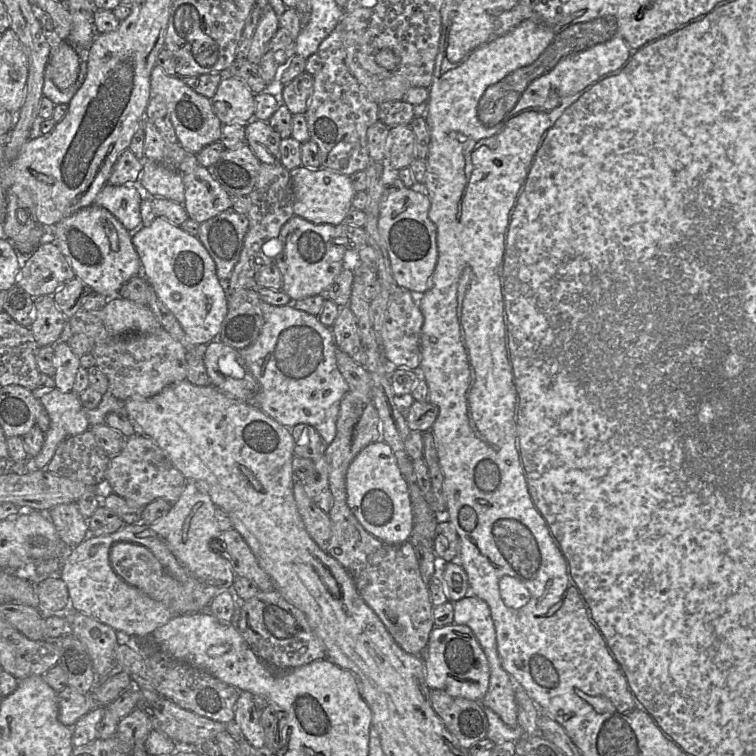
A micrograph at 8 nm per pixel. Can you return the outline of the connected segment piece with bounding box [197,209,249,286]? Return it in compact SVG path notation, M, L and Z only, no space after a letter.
M232 209L200 224L198 239L216 267L219 282L227 282L237 264L248 230L248 219Z

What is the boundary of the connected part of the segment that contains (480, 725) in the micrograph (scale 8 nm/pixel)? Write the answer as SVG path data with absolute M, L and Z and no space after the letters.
M430 690L431 705L459 744L469 749L486 738L488 720L480 701L453 697L443 690Z

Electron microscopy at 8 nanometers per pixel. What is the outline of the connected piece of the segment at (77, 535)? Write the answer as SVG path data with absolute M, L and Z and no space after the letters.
M76 502L57 505L49 510L49 514L68 549L81 544L89 535L88 520L79 512Z

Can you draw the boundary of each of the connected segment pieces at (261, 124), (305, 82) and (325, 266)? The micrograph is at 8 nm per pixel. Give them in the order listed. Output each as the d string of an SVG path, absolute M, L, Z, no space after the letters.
M252 119L245 125L245 142L261 163L280 163L281 140L267 121Z
M302 72L292 82L278 87L278 96L292 115L305 114L313 94L313 76Z
M293 215L281 228L279 241L281 251L275 258L275 264L282 275L282 291L291 301L309 296L324 294L349 260L356 258L352 251L347 251L342 244L334 244L334 225L314 224Z

